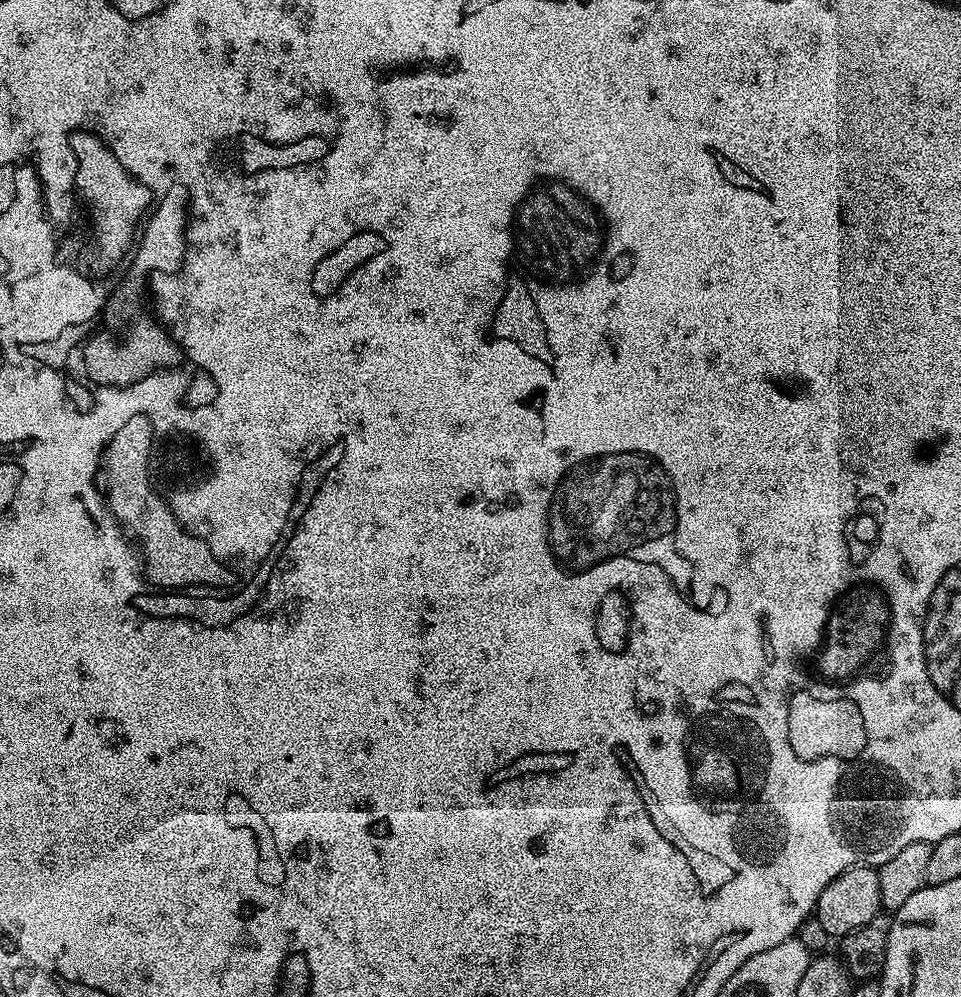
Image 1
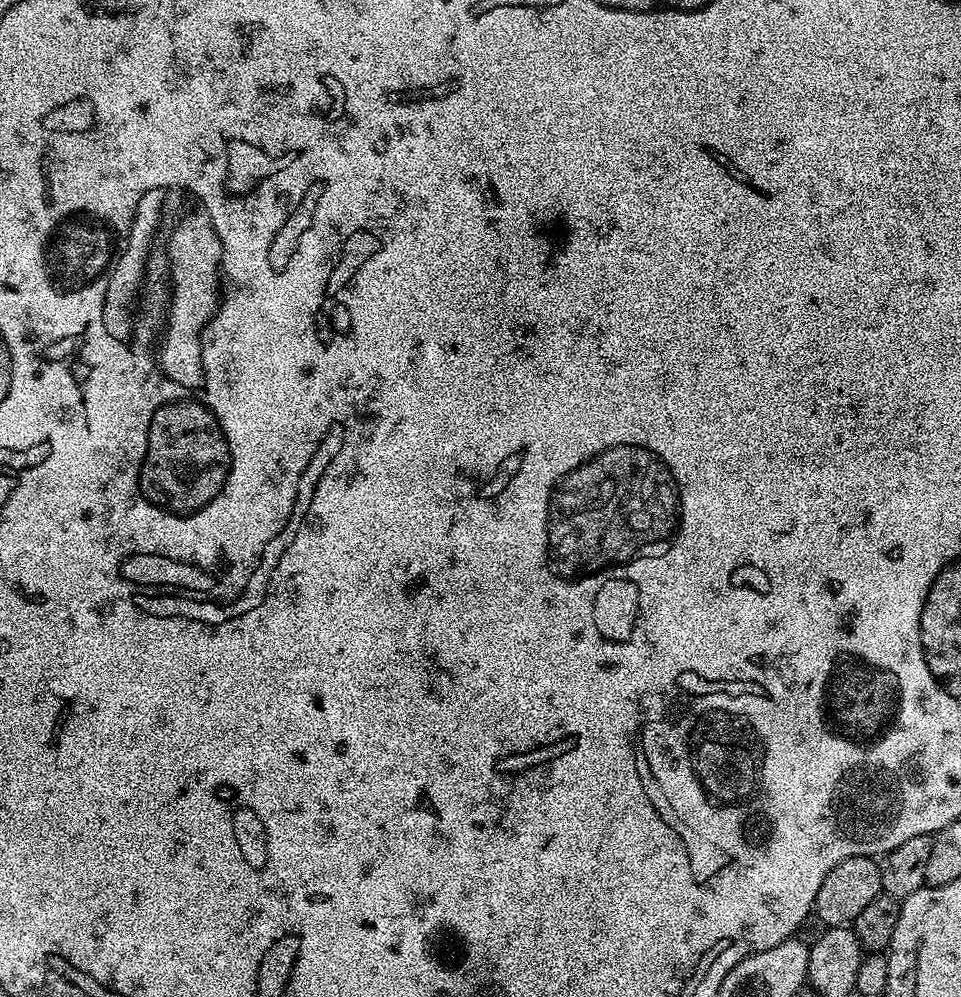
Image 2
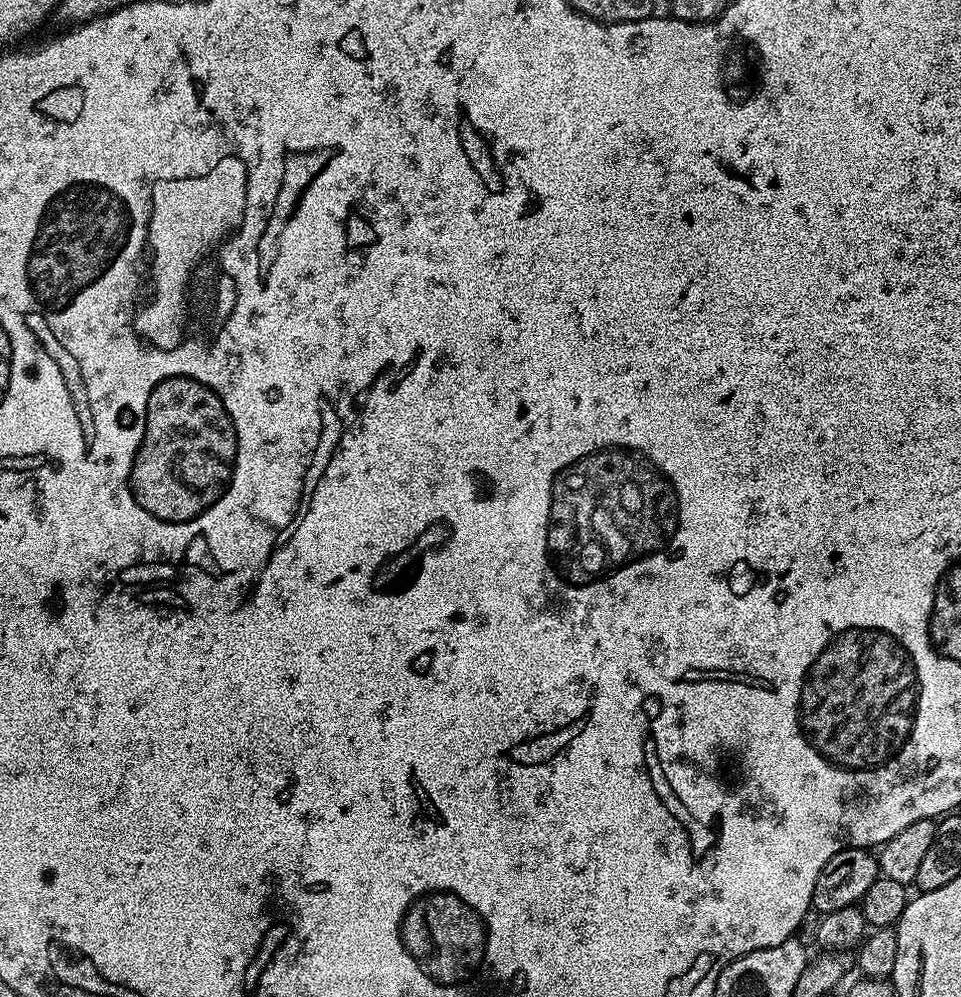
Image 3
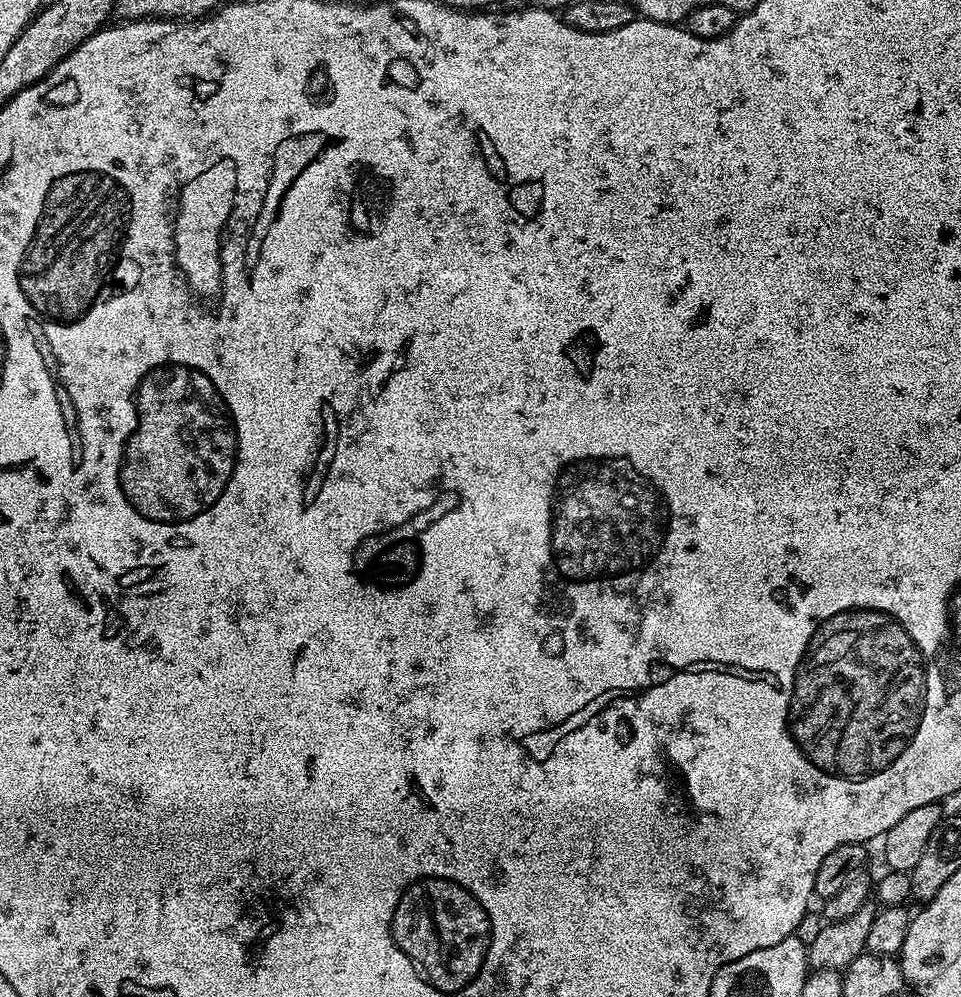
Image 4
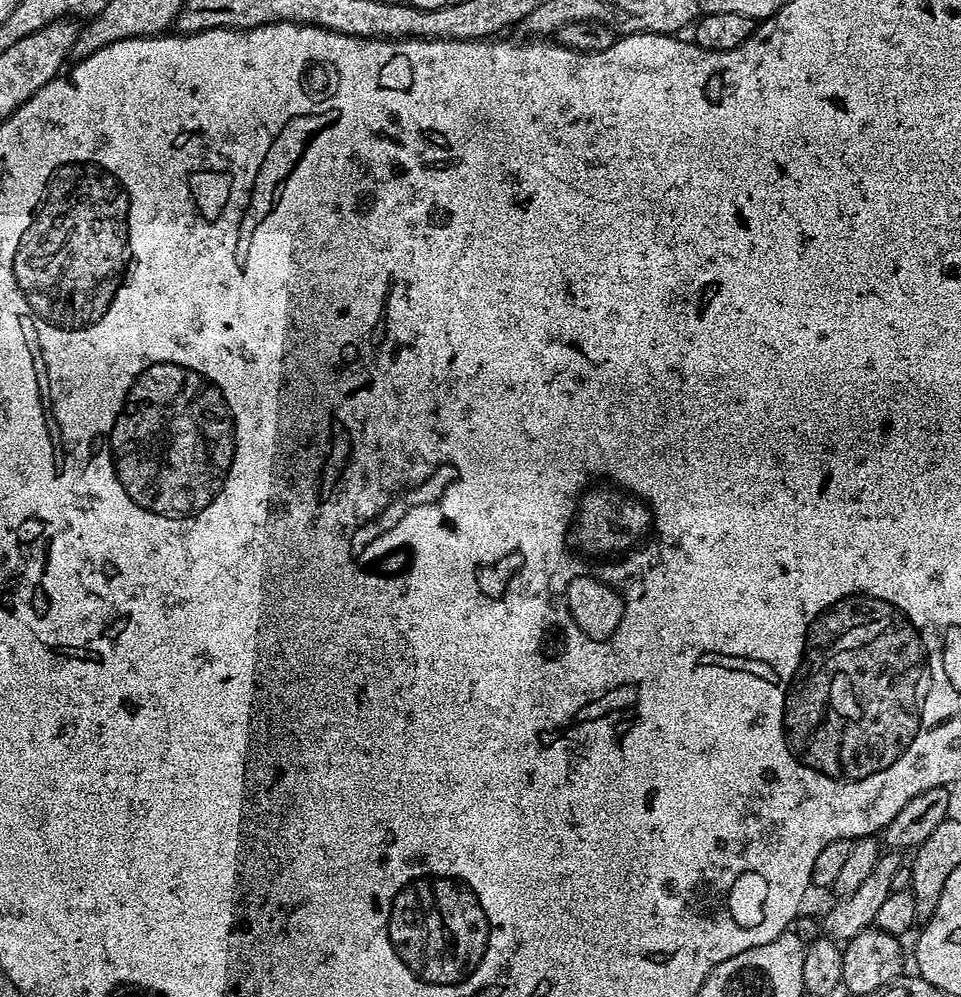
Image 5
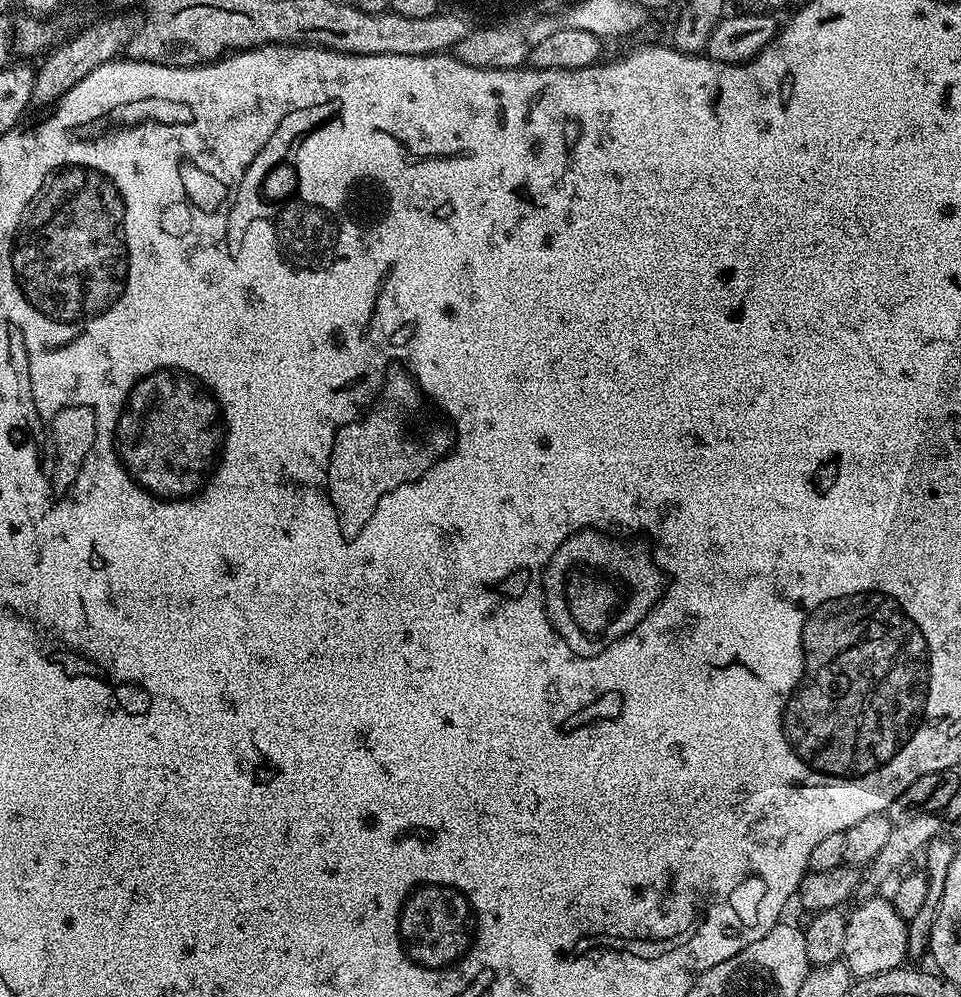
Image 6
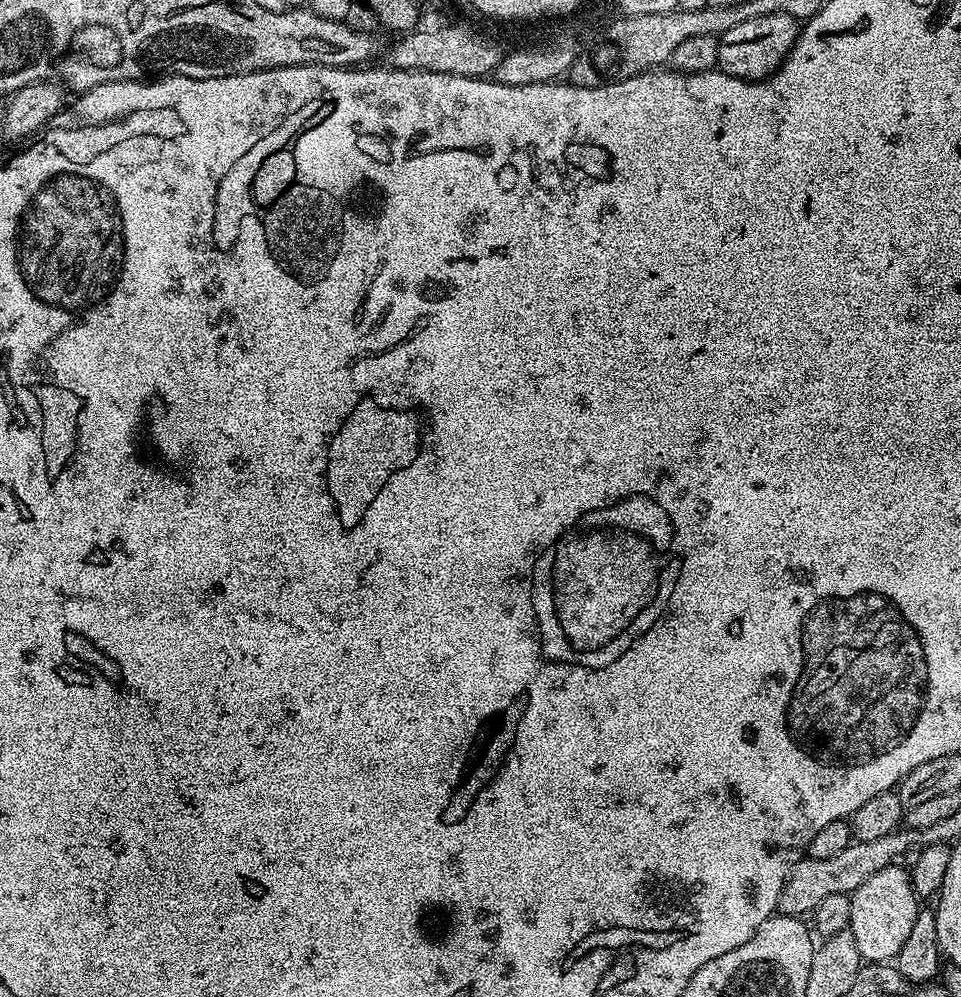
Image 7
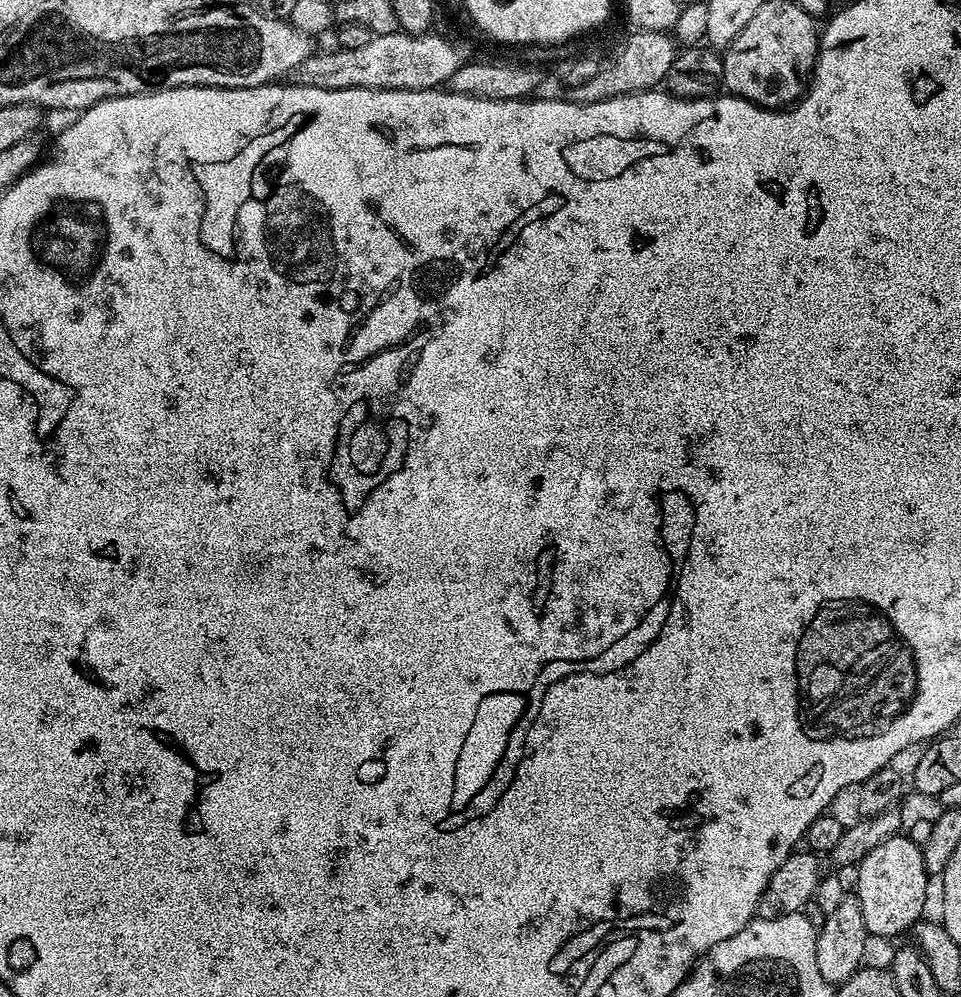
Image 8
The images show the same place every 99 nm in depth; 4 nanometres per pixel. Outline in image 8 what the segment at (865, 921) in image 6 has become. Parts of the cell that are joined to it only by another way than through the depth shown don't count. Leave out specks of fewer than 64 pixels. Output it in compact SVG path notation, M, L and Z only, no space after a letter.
M906 834L886 838L870 854L860 859L856 872L854 895L862 906L869 937L895 938L911 929L921 919L928 900L930 877L924 868L924 850Z

